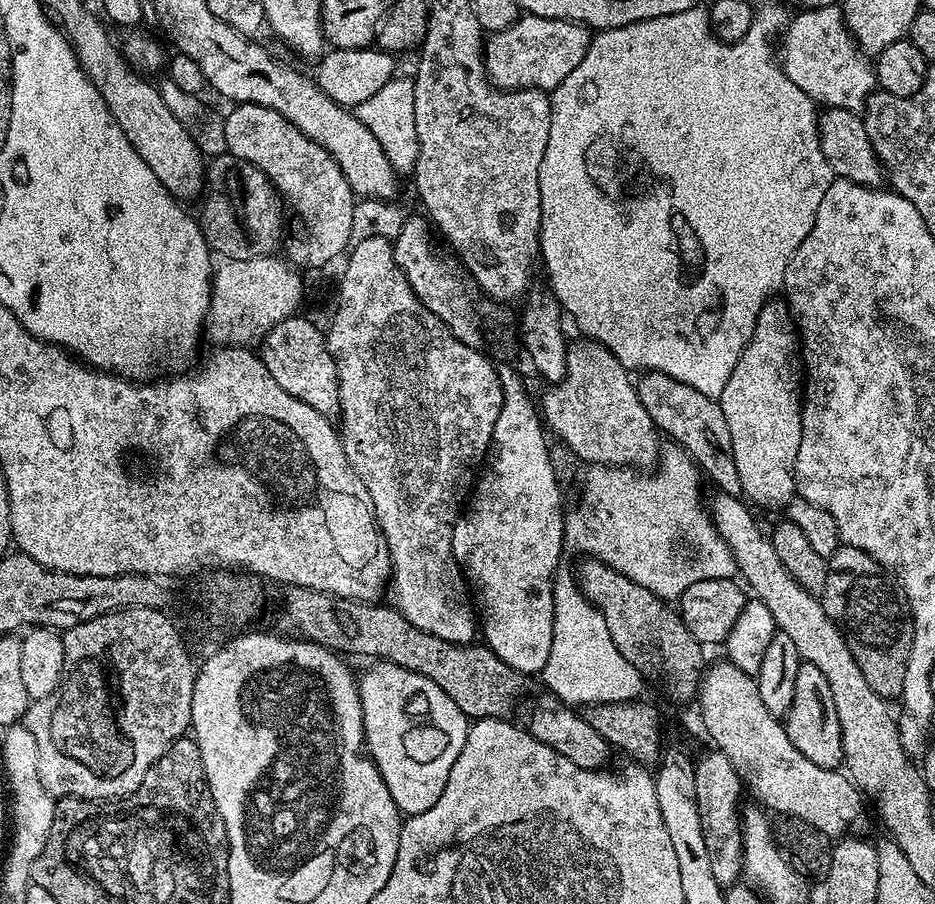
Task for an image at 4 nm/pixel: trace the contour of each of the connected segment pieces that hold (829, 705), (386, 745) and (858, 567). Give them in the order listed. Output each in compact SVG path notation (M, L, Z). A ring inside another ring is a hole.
M801 663L798 678L794 681L794 700L783 721L786 734L814 766L839 769L844 763L842 734L838 724L838 714L834 710L834 694L830 694L830 685L818 670L818 666Z
M372 662L358 680L360 701L362 702L362 722L364 723L364 742L366 751L382 774L382 782L386 782L386 790L390 790L390 798L400 807L401 813L413 816L422 814L422 810L430 810L438 798L442 798L442 790L446 790L446 778L450 778L450 770L454 770L454 762L458 762L458 754L462 754L462 746L466 746L469 719L458 710L454 698L417 672L406 670L397 664Z
M841 543L840 548L827 557L827 562L828 577L822 593L826 614L840 625L844 641L850 646L850 654L854 654L854 662L858 662L866 682L870 682L870 690L885 698L899 697L902 678L906 678L906 658L910 658L912 641L912 612L908 609L908 601L904 599L901 589L893 583L884 567L874 558L870 558L870 554L854 546Z

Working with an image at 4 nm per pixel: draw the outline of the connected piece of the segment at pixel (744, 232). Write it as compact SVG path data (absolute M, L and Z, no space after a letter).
M776 4L766 5L761 12L759 9L755 13L750 30L746 30L742 39L733 44L726 44L713 34L708 14L709 9L701 6L678 14L666 14L658 18L639 20L630 26L618 26L617 28L605 28L597 31L591 37L586 50L586 58L582 58L582 62L578 62L578 66L574 66L574 70L570 70L570 75L567 78L562 78L562 82L556 88L551 89L550 142L546 146L546 154L542 154L542 166L540 167L540 251L543 267L544 264L548 267L548 280L552 283L549 284L550 291L556 295L557 302L560 303L563 311L569 317L572 315L576 319L577 326L584 331L581 333L587 339L597 340L598 343L605 344L609 350L617 354L625 354L624 352L661 352L664 355L662 370L667 376L673 376L676 380L686 382L686 386L694 386L694 390L702 390L702 394L718 398L722 394L730 374L734 374L734 366L738 366L738 358L742 358L742 350L746 350L746 346L754 334L754 326L758 322L758 314L762 310L762 306L769 298L775 297L781 291L786 266L790 262L790 258L794 258L794 250L798 250L798 246L802 246L806 234L810 234L810 230L814 226L814 218L818 218L818 206L822 203L822 194L826 194L826 190L830 190L834 177L830 162L822 154L818 105L802 90L798 90L798 86L794 86L794 82L790 82L790 78L786 78L786 74L777 63L778 56L773 45L772 48L768 45L768 40L773 39L772 41L775 41L778 33L785 27L786 15L784 16L783 10Z

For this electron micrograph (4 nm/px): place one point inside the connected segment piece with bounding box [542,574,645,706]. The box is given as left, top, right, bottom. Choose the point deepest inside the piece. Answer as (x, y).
(584, 667)

